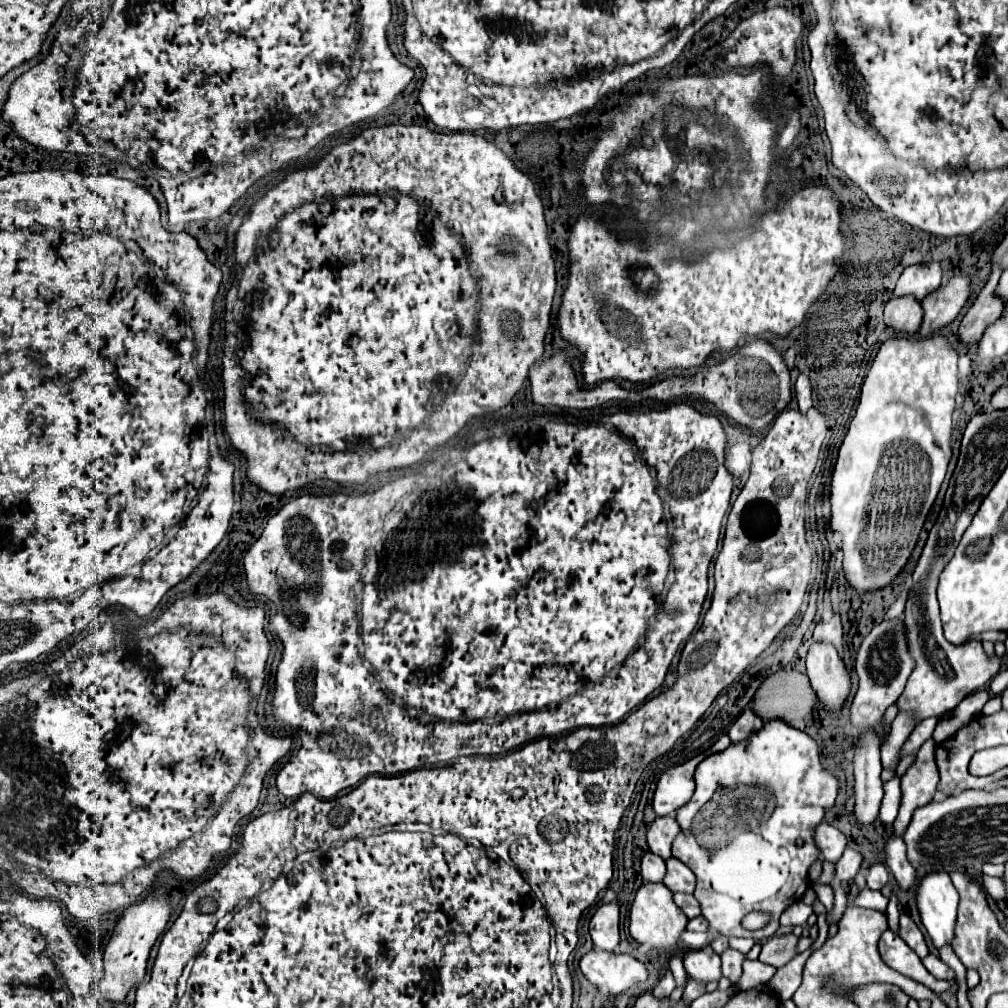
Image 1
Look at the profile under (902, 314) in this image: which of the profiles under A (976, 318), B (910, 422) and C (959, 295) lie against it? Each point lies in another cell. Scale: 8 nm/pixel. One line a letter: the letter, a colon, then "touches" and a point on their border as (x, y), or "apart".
A: apart
B: touches (906, 334)
C: touches (922, 318)

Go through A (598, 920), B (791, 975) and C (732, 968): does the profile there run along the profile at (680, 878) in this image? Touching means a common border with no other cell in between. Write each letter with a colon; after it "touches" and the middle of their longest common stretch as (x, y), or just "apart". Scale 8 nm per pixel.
A: apart
B: apart
C: apart

